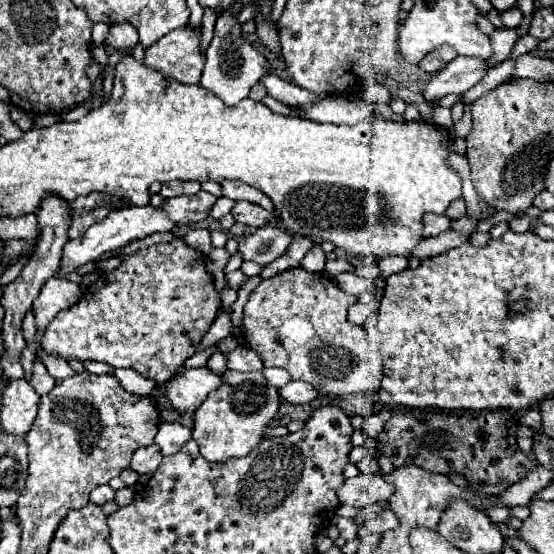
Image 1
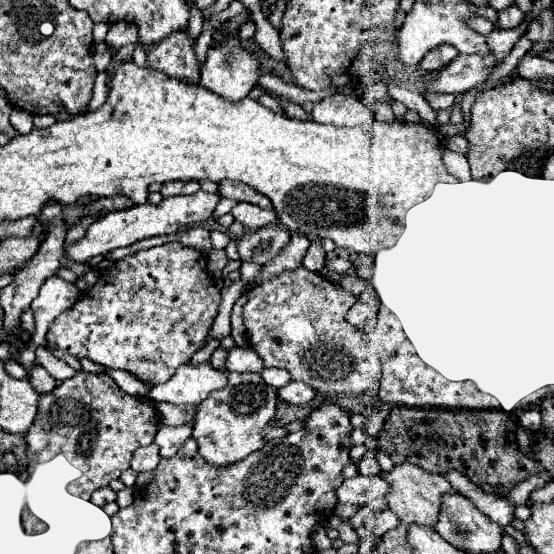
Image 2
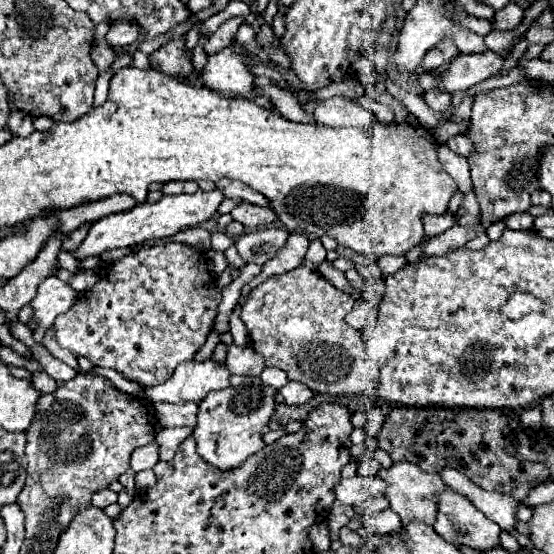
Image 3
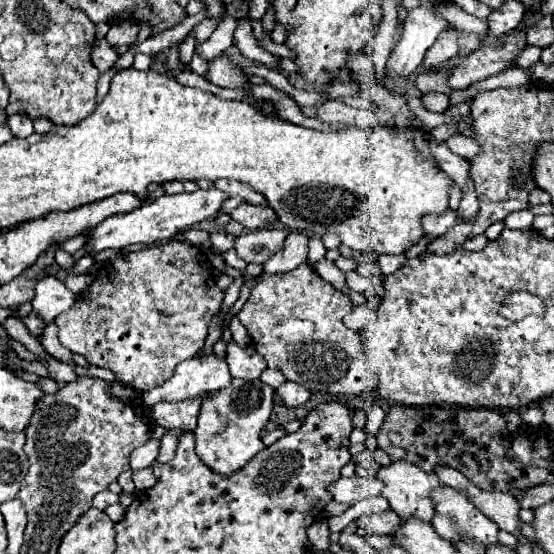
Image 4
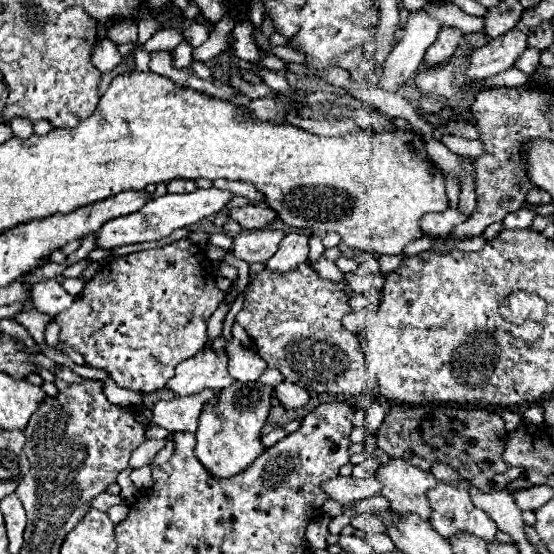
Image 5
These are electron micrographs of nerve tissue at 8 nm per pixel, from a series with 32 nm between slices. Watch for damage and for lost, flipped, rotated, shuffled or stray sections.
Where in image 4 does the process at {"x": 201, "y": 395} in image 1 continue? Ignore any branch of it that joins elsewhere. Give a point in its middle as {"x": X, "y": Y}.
{"x": 195, "y": 379}

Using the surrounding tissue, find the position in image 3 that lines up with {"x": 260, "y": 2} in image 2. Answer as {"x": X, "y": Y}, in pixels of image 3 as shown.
{"x": 260, "y": 2}

